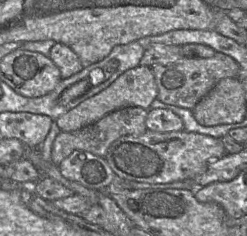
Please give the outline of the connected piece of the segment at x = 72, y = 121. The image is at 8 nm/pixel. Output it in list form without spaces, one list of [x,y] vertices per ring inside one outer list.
[[[139,65],[125,71],[106,89],[86,99],[81,104],[61,115],[55,120],[63,132],[77,131],[96,123],[104,116],[125,107],[141,107],[149,110],[152,102],[158,97],[158,86],[153,70],[149,66]]]

